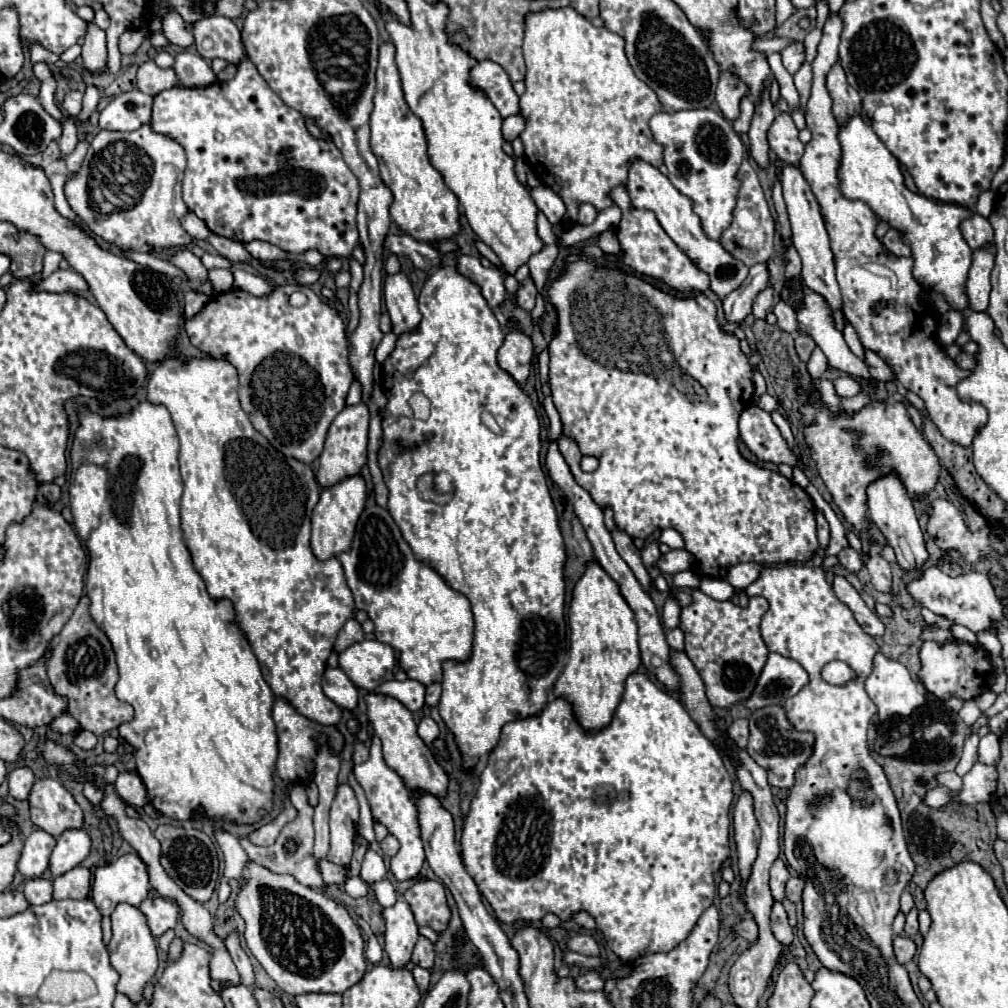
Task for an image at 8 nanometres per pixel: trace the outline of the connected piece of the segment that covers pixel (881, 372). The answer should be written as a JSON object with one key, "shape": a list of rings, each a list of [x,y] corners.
{"shape":[[[865,352],[865,364],[869,366],[869,372],[871,376],[877,380],[877,382],[891,382],[895,380],[895,374],[891,372],[891,368],[875,354],[875,352]]]}

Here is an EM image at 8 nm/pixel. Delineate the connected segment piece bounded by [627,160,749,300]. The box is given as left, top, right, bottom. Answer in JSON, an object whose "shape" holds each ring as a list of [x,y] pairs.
{"shape":[[[633,162],[633,166],[629,168],[629,182],[627,182],[627,190],[631,196],[631,202],[635,208],[647,208],[653,210],[659,224],[663,226],[663,230],[669,234],[669,238],[687,254],[687,258],[709,276],[709,288],[713,294],[717,294],[717,298],[725,300],[727,294],[731,294],[733,290],[737,290],[737,286],[741,286],[741,282],[745,282],[749,268],[739,260],[733,258],[733,254],[729,254],[719,240],[711,240],[703,230],[701,230],[701,218],[697,218],[697,214],[691,210],[691,200],[687,196],[683,196],[671,182],[667,176],[663,176],[657,168],[653,168],[647,162]]]}

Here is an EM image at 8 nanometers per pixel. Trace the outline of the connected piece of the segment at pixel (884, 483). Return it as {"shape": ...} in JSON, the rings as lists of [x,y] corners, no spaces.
{"shape":[[[887,474],[887,476],[877,478],[877,482],[871,482],[867,486],[867,506],[869,506],[869,518],[879,526],[879,530],[887,538],[889,546],[895,550],[897,564],[903,570],[919,568],[927,560],[927,550],[925,550],[921,526],[915,516],[913,502],[911,502],[901,478],[897,478],[897,474]]]}

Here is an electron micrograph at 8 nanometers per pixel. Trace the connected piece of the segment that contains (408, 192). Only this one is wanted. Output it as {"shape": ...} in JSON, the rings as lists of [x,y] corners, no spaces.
{"shape":[[[381,42],[377,66],[377,92],[371,114],[371,150],[379,162],[379,174],[393,192],[391,218],[395,224],[421,242],[451,238],[459,230],[459,200],[443,182],[443,176],[427,158],[427,140],[421,120],[409,110],[401,90],[401,78],[395,64],[395,46]]]}

